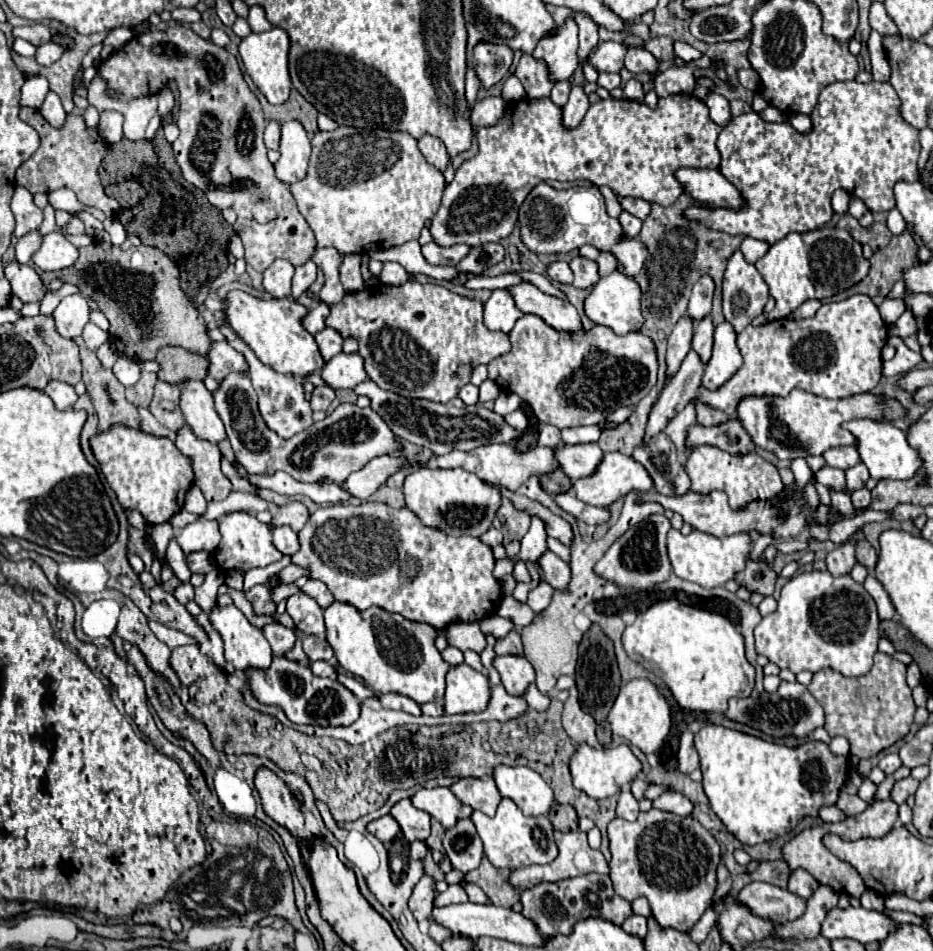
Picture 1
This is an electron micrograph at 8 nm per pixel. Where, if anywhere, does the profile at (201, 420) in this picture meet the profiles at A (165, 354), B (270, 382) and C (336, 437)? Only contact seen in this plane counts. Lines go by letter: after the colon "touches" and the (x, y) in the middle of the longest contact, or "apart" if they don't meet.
A: touches (189, 380)
B: apart
C: touches (219, 415)

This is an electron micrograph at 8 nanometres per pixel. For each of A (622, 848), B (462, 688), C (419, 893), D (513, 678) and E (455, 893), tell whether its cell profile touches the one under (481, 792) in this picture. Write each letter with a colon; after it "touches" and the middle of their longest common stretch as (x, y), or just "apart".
A: apart
B: apart
C: apart
D: apart
E: apart

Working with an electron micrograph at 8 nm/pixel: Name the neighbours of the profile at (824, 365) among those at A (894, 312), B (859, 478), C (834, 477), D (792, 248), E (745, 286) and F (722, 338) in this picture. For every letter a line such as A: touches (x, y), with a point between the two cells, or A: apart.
A: touches (882, 318)
B: apart
C: apart
D: touches (779, 318)
E: touches (743, 328)
F: touches (733, 374)

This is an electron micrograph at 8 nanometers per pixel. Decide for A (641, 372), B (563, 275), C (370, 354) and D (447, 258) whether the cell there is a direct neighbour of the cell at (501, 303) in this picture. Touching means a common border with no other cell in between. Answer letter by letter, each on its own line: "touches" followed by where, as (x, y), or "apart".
A: touches (515, 323)
B: apart
C: touches (488, 327)
D: apart

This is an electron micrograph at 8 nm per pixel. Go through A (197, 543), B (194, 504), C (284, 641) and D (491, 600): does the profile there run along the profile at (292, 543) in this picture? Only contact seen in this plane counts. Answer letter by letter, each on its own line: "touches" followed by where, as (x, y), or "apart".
A: apart
B: apart
C: apart
D: touches (299, 544)

